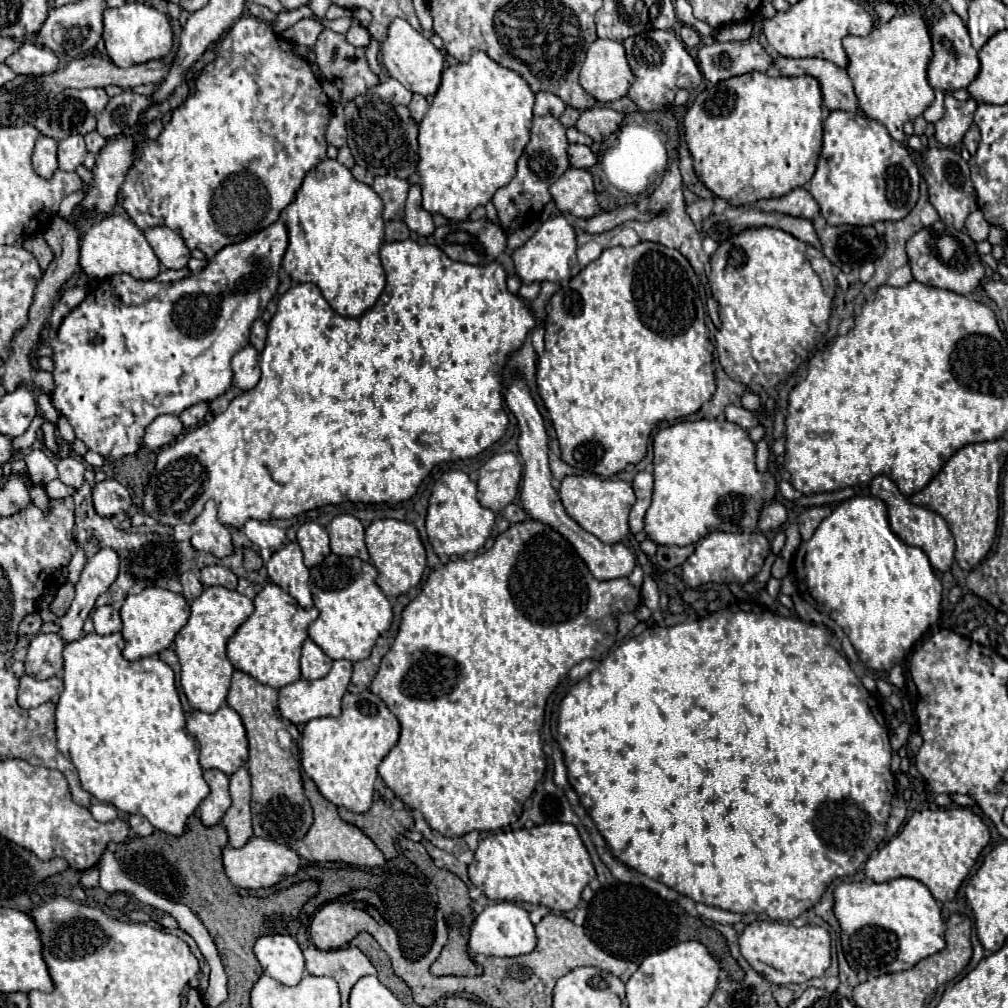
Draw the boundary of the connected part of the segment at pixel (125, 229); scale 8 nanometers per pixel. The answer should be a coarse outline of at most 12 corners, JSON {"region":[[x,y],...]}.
{"region":[[106,216],[82,236],[80,266],[92,278],[158,276],[144,232]]}

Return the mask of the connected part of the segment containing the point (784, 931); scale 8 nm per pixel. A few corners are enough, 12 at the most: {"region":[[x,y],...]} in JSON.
{"region":[[756,920],[740,952],[772,984],[824,976],[830,934]]}

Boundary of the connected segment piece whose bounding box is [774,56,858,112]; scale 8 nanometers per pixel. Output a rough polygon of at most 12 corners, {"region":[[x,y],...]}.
{"region":[[776,56],[786,76],[812,76],[830,110],[856,112],[846,70],[820,58]]}

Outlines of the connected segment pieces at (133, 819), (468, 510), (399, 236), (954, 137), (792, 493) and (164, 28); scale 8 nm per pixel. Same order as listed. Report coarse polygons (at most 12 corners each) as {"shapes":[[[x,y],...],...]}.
{"shapes":[[[130,816],[136,836],[150,836],[154,826],[144,816]],[[460,470],[434,484],[426,532],[434,552],[484,546],[494,514]],[[404,222],[386,224],[386,242],[410,238]],[[946,94],[934,124],[942,146],[958,146],[972,124],[976,102]],[[782,480],[778,484],[780,494],[789,501],[803,495],[790,482]],[[130,2],[104,10],[104,44],[120,68],[166,58],[168,16]]]}

